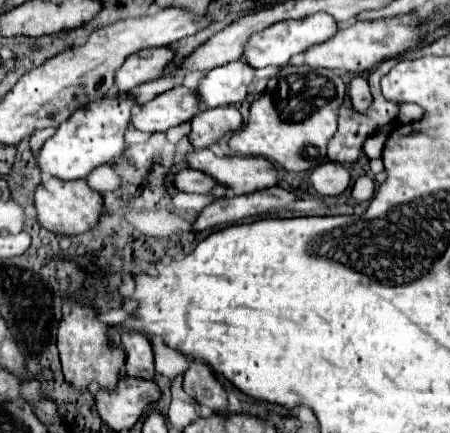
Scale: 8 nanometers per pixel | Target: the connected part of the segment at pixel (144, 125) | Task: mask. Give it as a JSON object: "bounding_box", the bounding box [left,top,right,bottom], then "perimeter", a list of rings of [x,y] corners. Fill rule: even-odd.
{"bounding_box":[132,85,198,133],"perimeter":[[[176,85],[160,93],[160,97],[148,101],[148,105],[142,105],[140,113],[132,115],[132,127],[150,133],[166,131],[170,127],[190,121],[198,113],[198,107],[198,93],[184,85]]]}

